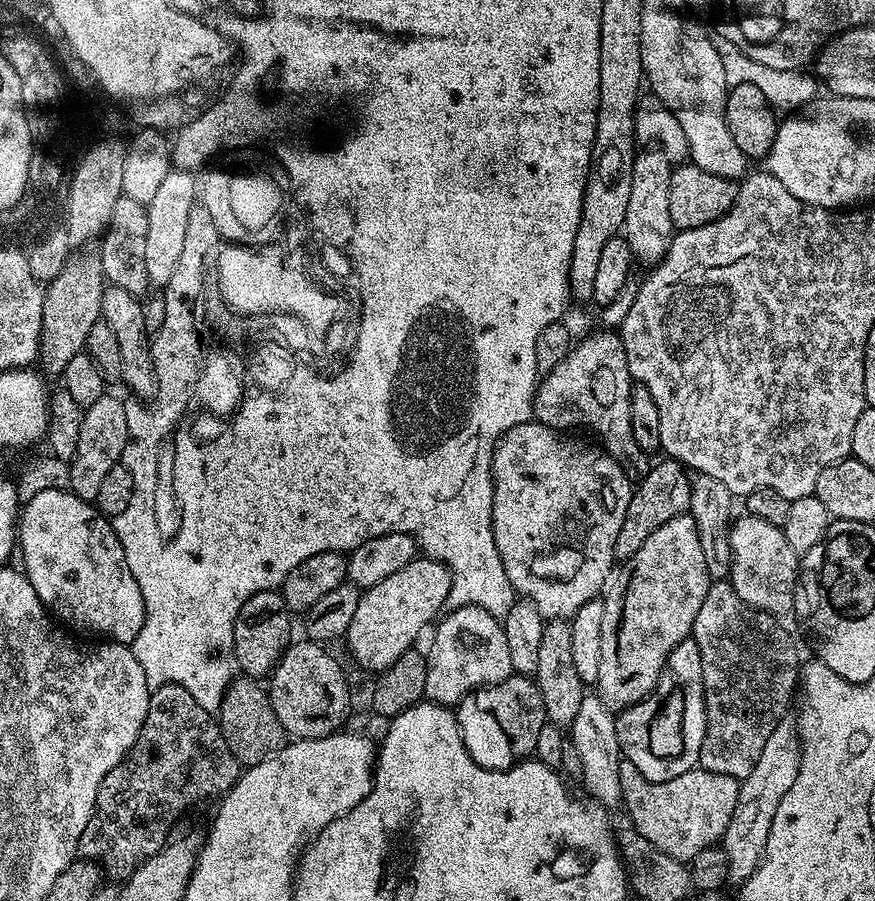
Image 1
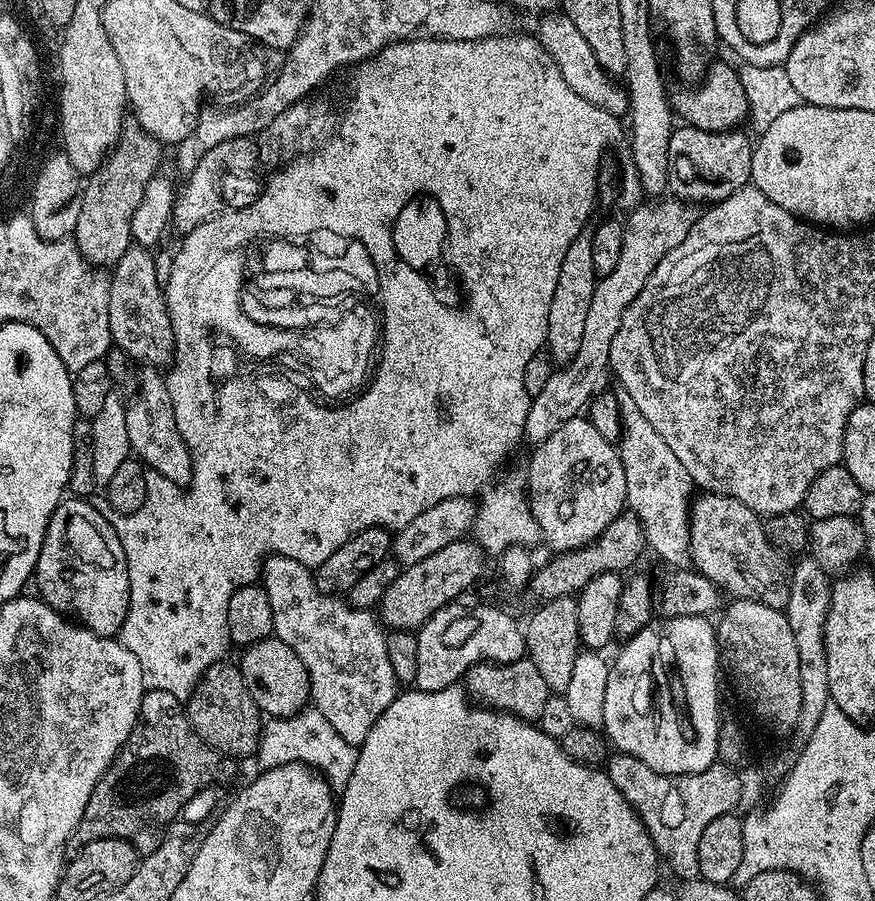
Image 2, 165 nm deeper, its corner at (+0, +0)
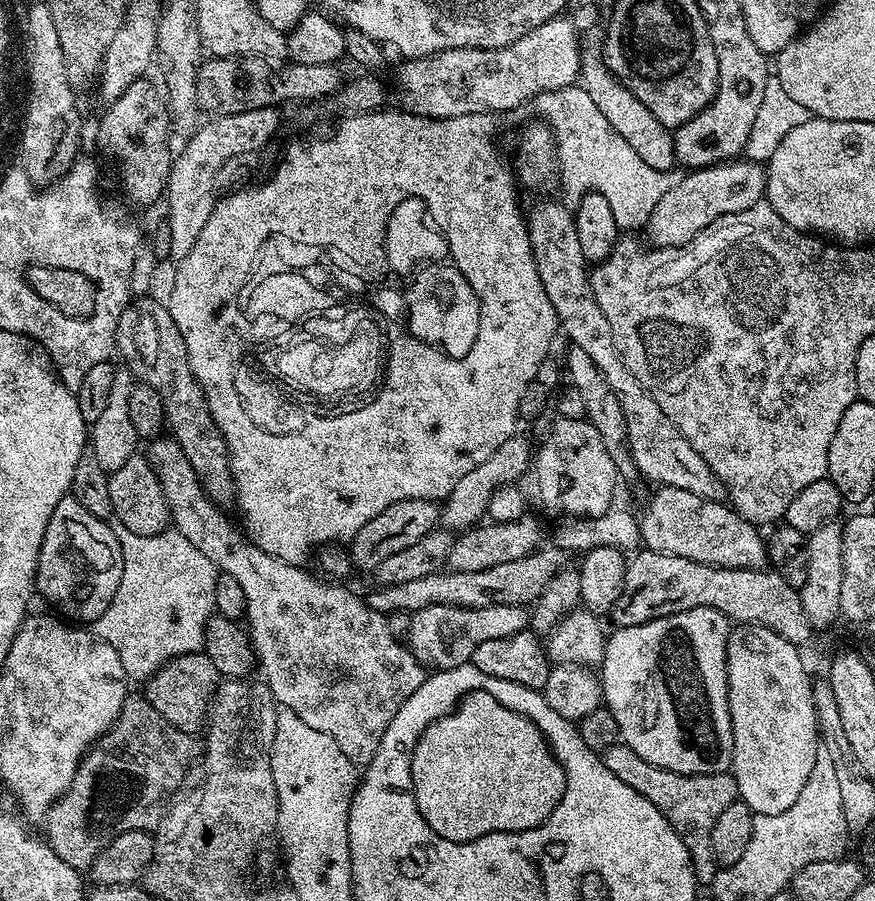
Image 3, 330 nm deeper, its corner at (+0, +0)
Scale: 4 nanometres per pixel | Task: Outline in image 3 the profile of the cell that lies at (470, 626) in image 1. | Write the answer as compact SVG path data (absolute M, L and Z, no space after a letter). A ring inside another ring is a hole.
M445 604L426 606L426 610L411 613L406 644L429 669L457 668L471 661L474 650L478 650L482 642L490 642L490 638L510 638L525 631L529 627L529 613L527 607L519 604L485 608L459 608Z

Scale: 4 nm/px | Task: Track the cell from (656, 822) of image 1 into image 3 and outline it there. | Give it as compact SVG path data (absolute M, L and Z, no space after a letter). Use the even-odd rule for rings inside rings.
M623 742L610 745L602 755L606 770L611 770L617 778L622 778L626 786L634 786L638 794L650 798L650 802L654 802L654 806L662 810L670 826L674 826L678 838L686 842L686 850L696 871L697 885L711 885L717 874L718 865L714 858L714 846L710 846L710 830L714 830L714 821L718 819L718 814L722 814L722 810L726 810L726 806L735 802L740 794L731 771L683 776L654 766L646 762L646 758L638 758L638 754L634 754L634 750L630 750L630 746L626 746Z

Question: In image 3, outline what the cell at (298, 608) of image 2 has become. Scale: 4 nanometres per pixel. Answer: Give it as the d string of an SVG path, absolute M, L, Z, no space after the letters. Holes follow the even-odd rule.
M161 435L148 445L146 455L152 463L154 474L158 474L175 531L180 532L186 542L190 542L195 555L210 558L210 562L214 562L221 573L233 575L242 586L247 604L246 628L259 667L264 667L262 680L271 690L272 699L281 709L294 710L294 714L298 714L306 726L314 726L314 730L330 734L330 738L342 746L342 754L346 754L352 764L369 764L378 750L378 742L382 742L386 726L390 726L390 718L394 718L402 702L406 702L406 698L410 698L410 694L422 686L426 675L425 665L420 663L411 648L396 639L388 625L388 616L383 612L372 611L367 599L360 597L359 600L350 589L340 588L344 586L339 583L325 582L319 575L311 576L304 572L308 570L286 562L283 556L266 554L243 531L235 532L231 522L220 513L223 512L221 507L204 493L198 474L194 474L194 466L190 466L190 458L186 458L182 446L171 435Z

